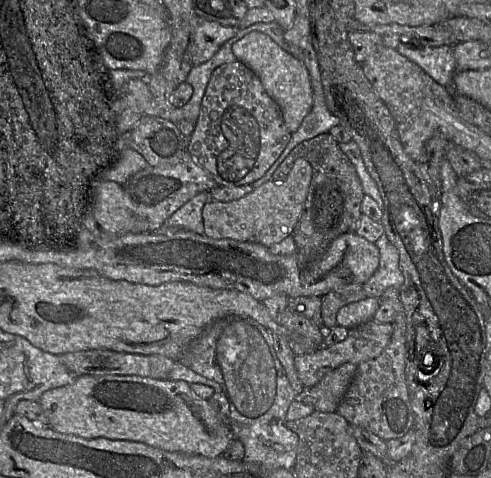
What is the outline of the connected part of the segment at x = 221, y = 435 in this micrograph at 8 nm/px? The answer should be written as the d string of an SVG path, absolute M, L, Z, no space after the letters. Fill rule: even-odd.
M82 375L69 385L47 390L39 402L47 417L48 427L63 434L86 439L107 438L141 442L167 452L199 455L207 458L221 456L234 439L230 421L222 419L209 401L192 391L185 381L154 379L136 375Z

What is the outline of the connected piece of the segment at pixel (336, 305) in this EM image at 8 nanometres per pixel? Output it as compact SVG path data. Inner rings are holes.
M347 283L341 285L321 298L321 317L324 328L332 328L337 325L337 312L348 303L365 298L363 285L359 283Z

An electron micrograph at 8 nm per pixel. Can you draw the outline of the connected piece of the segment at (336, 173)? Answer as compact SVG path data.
M329 133L302 141L281 162L272 174L272 180L284 178L298 158L306 159L312 167L312 177L301 214L291 233L300 262L315 260L337 236L354 232L361 216L363 189L353 164Z

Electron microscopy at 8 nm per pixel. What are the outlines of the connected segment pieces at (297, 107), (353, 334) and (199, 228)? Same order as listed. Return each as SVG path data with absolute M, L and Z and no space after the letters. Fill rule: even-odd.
M253 31L232 45L236 59L247 65L259 77L267 94L279 105L284 123L290 133L295 132L313 106L313 93L305 65L284 51L269 36Z
M373 319L350 328L347 337L332 345L323 345L317 350L304 354L295 355L294 365L297 376L304 388L316 385L329 371L345 363L358 365L361 362L376 358L388 346L393 332L393 324L390 322L380 323Z
M200 192L176 210L166 221L170 228L204 234L202 209L211 200L210 192Z

